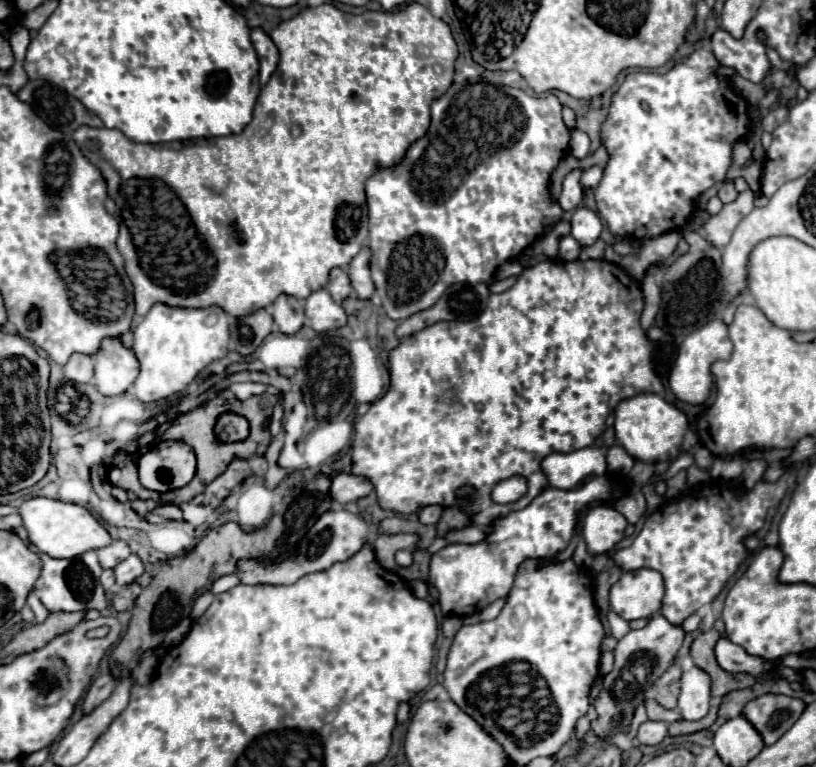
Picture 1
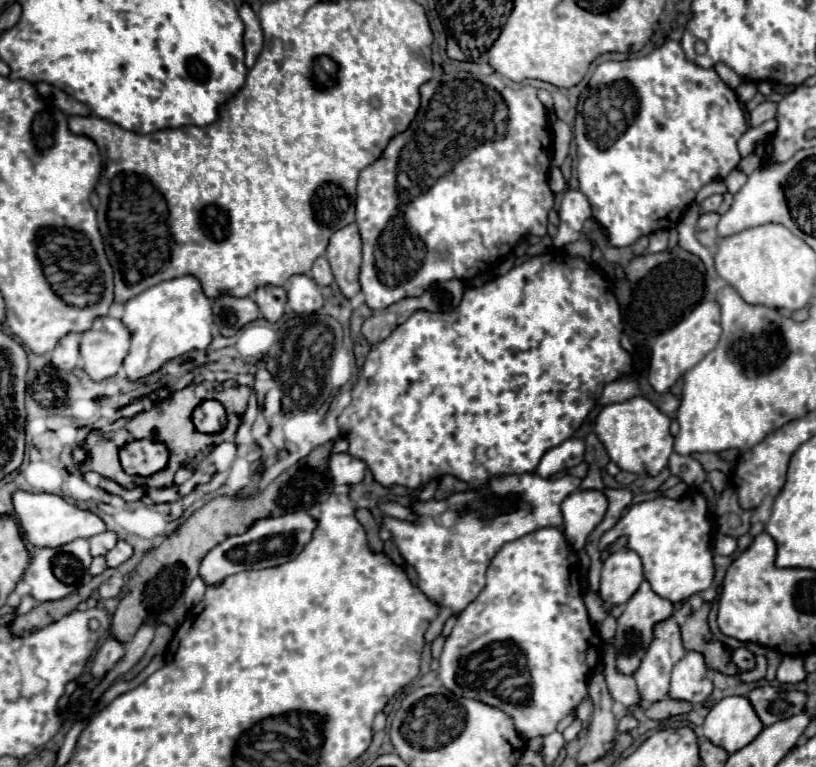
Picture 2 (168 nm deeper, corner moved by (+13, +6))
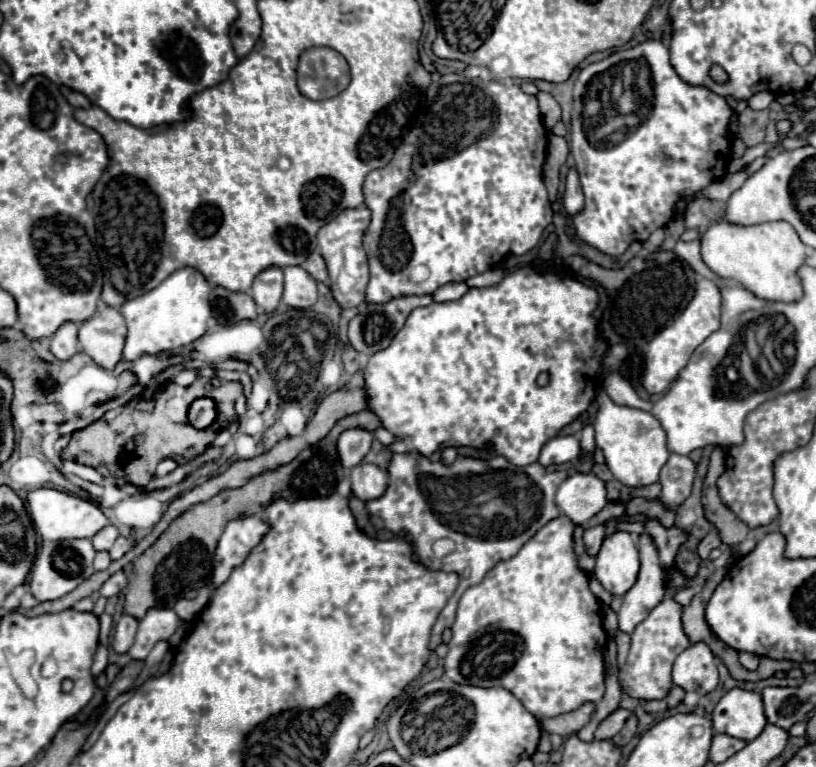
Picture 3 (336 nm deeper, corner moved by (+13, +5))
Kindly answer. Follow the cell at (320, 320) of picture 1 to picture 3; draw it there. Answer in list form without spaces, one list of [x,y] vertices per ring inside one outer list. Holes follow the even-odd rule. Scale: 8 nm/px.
[[[291,265],[283,269],[285,273],[285,291],[283,303],[295,309],[307,309],[317,301],[317,281],[305,273],[299,265]]]

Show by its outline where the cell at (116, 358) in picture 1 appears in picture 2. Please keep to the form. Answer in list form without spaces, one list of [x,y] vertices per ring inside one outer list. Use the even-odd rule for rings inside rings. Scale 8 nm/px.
[[[101,316],[81,334],[81,368],[91,380],[101,382],[115,376],[129,352],[129,332],[121,320]]]

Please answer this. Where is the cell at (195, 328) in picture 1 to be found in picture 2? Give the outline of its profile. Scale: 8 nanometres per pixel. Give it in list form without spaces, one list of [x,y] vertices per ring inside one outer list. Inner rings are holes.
[[[181,276],[147,288],[139,296],[125,304],[121,318],[131,334],[131,348],[123,362],[123,374],[127,380],[143,380],[163,368],[173,358],[179,358],[191,350],[205,350],[211,344],[211,300],[203,294],[197,278]]]

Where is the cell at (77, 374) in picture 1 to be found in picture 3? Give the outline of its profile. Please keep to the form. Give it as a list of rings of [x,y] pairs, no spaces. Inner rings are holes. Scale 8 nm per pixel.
[[[65,321],[65,325],[61,325],[61,329],[57,329],[57,333],[53,333],[51,353],[57,359],[71,359],[79,351],[77,331],[79,331],[79,323]]]

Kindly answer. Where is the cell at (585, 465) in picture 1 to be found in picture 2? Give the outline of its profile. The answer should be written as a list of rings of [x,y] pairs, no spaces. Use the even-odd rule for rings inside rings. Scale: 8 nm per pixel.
[[[569,438],[563,444],[559,444],[557,448],[551,448],[549,452],[545,452],[545,456],[539,462],[537,474],[549,478],[553,474],[565,472],[565,470],[581,464],[583,454],[585,454],[585,442],[579,438]]]

